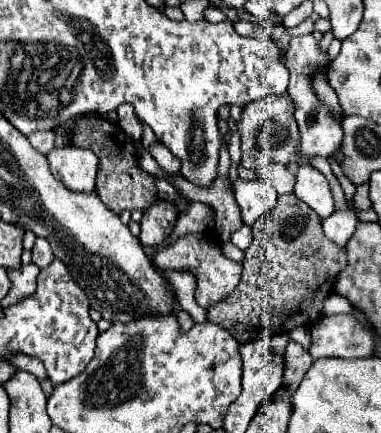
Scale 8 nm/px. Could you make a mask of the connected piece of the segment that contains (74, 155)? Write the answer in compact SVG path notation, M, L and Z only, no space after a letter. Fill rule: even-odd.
M68 145L46 155L52 175L72 191L92 193L96 187L98 157L90 149Z

